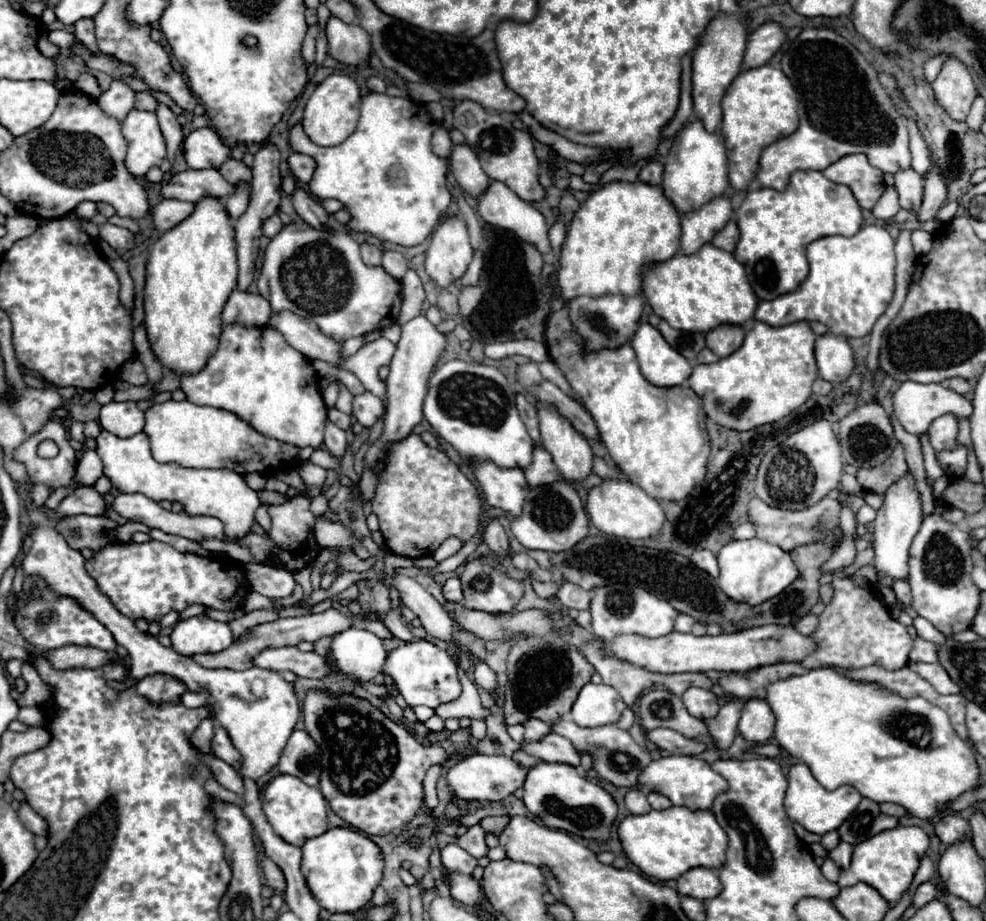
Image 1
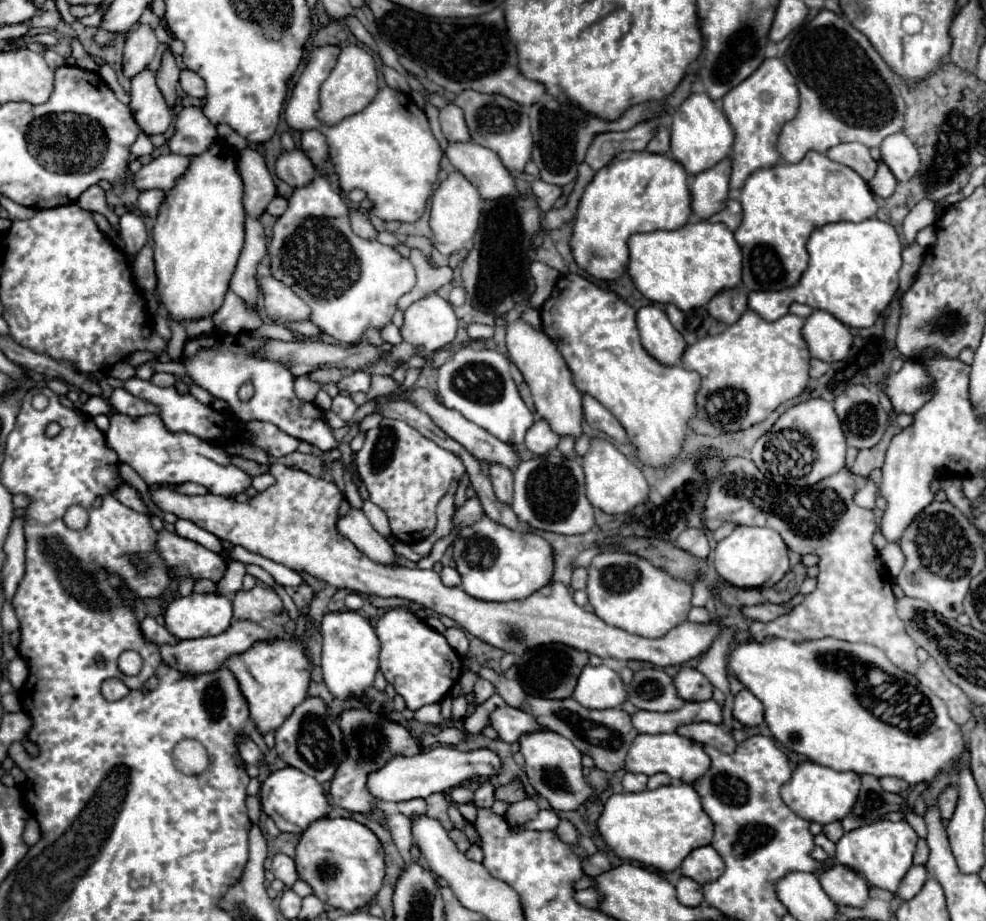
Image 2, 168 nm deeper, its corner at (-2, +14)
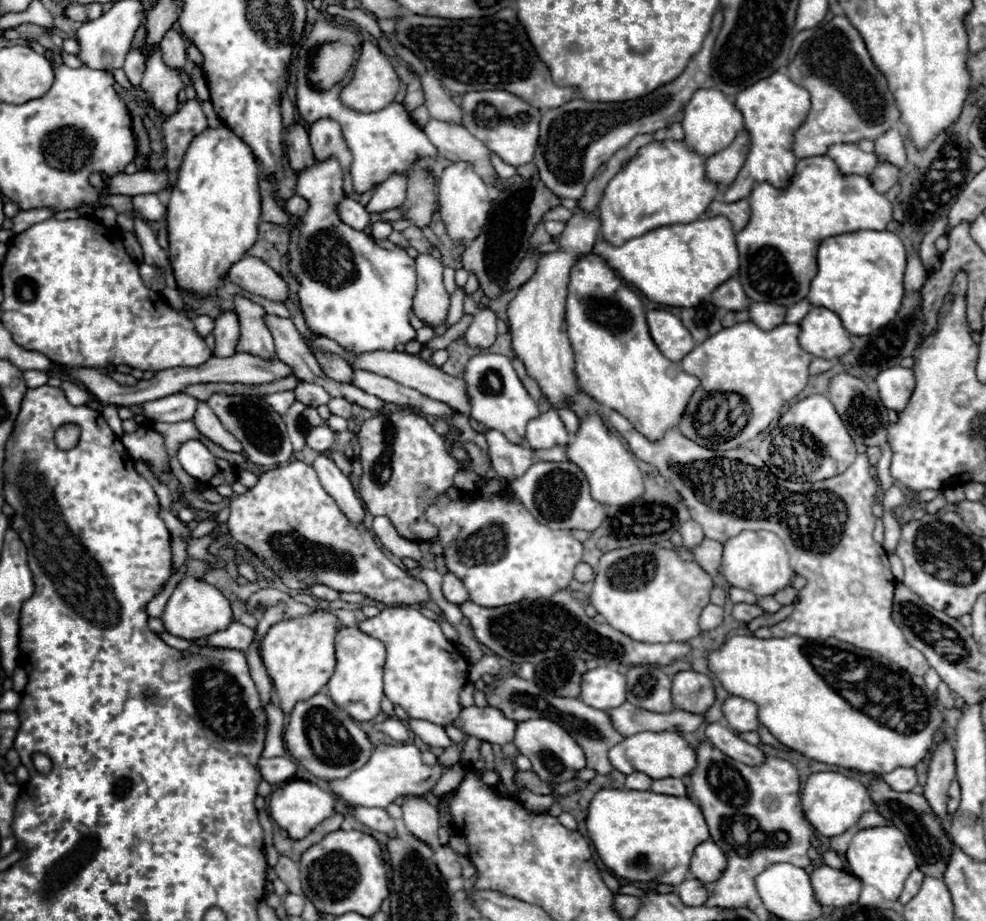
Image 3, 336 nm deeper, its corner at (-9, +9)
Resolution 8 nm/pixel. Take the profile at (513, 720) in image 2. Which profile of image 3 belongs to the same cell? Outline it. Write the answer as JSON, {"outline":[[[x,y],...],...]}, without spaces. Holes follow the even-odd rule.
{"outline":[[[476,705],[462,709],[454,725],[462,729],[466,735],[474,735],[480,741],[498,743],[498,745],[506,745],[514,741],[514,733],[518,727],[518,723],[508,719],[500,709],[494,707],[480,709]]]}

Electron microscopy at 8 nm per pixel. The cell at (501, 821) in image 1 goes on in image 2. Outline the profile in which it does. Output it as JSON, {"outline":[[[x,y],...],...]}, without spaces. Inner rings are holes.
{"outline":[[[511,780],[509,784],[505,784],[505,786],[499,786],[497,790],[495,790],[495,798],[499,798],[499,800],[505,800],[507,804],[513,804],[513,802],[519,802],[519,800],[523,800],[527,794],[525,794],[525,788],[523,788],[523,784],[521,784],[521,780]]]}

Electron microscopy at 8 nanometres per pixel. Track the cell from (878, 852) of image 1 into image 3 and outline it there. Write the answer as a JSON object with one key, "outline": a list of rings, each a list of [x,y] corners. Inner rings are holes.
{"outline":[[[892,825],[886,827],[872,827],[872,829],[862,829],[854,835],[848,851],[846,851],[846,861],[850,865],[850,871],[862,881],[872,887],[876,887],[884,899],[896,901],[902,893],[904,881],[908,875],[918,867],[916,857],[908,847],[906,835]]]}

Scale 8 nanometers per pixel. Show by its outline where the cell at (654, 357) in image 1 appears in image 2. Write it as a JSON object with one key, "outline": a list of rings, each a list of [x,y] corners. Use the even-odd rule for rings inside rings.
{"outline":[[[649,304],[637,312],[637,328],[645,350],[665,366],[673,366],[681,360],[687,344],[681,334],[673,328],[667,314]]]}

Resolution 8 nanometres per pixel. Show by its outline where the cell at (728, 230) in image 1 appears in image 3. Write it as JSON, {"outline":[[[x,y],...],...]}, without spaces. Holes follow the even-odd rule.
{"outline":[[[746,199],[736,201],[736,203],[724,203],[724,201],[712,201],[710,207],[706,209],[708,217],[724,215],[730,219],[734,231],[742,231],[750,219],[750,205]]]}

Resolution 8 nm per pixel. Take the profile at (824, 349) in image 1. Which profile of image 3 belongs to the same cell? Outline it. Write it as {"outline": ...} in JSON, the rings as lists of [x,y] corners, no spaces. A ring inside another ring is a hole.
{"outline":[[[812,307],[800,321],[800,347],[814,357],[838,359],[852,349],[848,331],[840,317],[824,307]]]}

